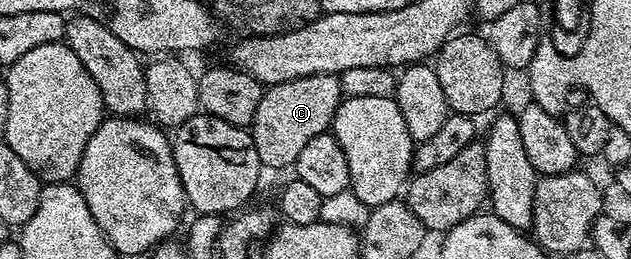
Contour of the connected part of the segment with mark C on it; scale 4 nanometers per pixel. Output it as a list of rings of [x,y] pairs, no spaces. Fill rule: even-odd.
[[[310,75],[271,84],[258,101],[258,113],[250,128],[261,168],[291,168],[302,148],[331,128],[341,98],[340,81],[335,75]]]

